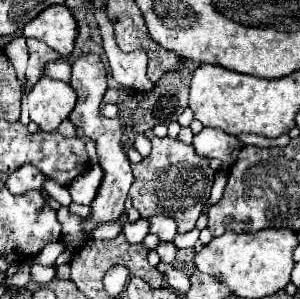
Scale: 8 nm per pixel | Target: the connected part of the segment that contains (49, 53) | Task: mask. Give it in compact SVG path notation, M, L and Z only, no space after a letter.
M26 39L26 45L30 49L30 61L26 69L26 87L32 87L38 79L44 77L46 63L56 61L60 55L54 49L50 49L46 43L36 39Z

